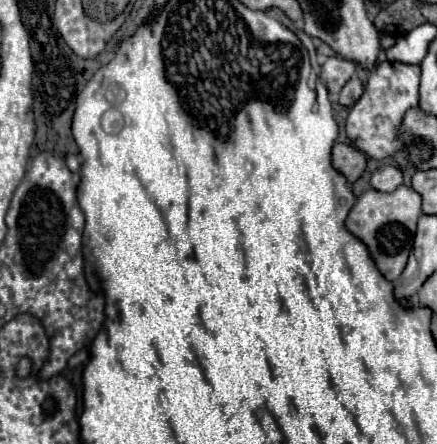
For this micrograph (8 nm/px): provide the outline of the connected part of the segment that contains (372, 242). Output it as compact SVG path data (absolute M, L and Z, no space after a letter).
M397 187L393 193L381 193L367 189L351 209L351 221L347 217L345 227L369 249L371 259L387 281L395 281L407 263L409 251L413 249L413 235L417 229L417 219L421 215L421 195L411 187Z

